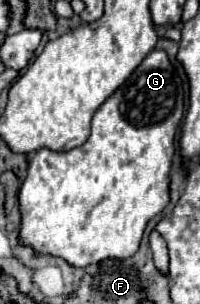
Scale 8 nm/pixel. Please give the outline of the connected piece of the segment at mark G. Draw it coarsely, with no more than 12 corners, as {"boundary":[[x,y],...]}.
{"boundary":[[152,50],[84,146],[30,154],[18,242],[84,268],[168,206],[182,80]]}

